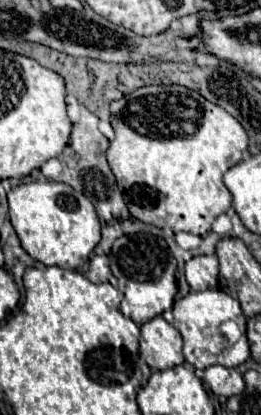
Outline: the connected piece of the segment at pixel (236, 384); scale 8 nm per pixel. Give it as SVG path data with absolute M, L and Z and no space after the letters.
M210 366L204 370L204 382L216 396L238 396L244 392L244 380L234 368Z

